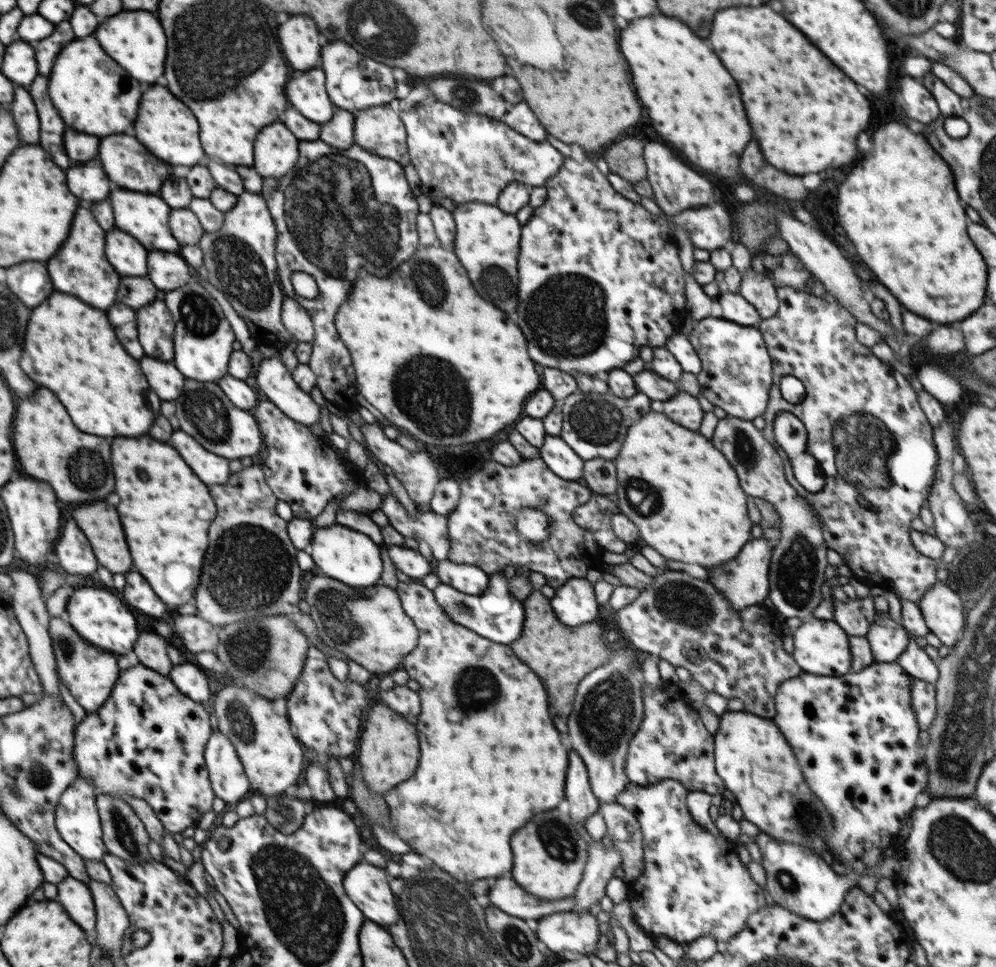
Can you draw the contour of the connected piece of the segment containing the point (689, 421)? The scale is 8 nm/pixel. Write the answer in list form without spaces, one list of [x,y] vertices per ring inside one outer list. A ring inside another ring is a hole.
[[[680,390],[679,394],[672,396],[669,400],[664,401],[664,415],[671,418],[688,430],[698,430],[702,422],[702,411],[696,397]]]

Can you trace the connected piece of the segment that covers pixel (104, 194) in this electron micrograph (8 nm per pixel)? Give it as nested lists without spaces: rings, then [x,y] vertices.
[[[98,160],[72,166],[68,170],[68,186],[72,186],[76,198],[90,202],[106,200],[110,194],[110,182]]]

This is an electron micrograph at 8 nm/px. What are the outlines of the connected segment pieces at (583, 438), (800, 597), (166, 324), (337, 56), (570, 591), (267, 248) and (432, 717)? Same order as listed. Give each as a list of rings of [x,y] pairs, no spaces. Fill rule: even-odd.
[[[578,390],[562,401],[563,423],[559,437],[584,460],[603,458],[614,461],[618,457],[628,428],[648,410],[651,410],[650,400],[640,392],[631,398],[618,398],[613,396],[610,390],[605,394],[585,394]]]
[[[726,416],[718,421],[712,436],[714,446],[728,458],[732,468],[736,471],[740,486],[746,494],[758,497],[776,506],[776,512],[780,514],[780,535],[777,545],[772,549],[770,559],[770,570],[768,573],[770,581],[769,597],[774,604],[774,612],[782,621],[797,616],[801,620],[812,618],[815,608],[823,603],[821,586],[825,582],[826,566],[828,566],[827,550],[823,538],[823,530],[818,515],[814,514],[811,504],[800,496],[800,493],[788,482],[784,473],[782,458],[778,455],[774,446],[763,435],[763,432],[754,427],[752,421],[745,421],[741,418]]]
[[[159,299],[152,306],[144,306],[144,310],[136,312],[138,316],[138,338],[144,346],[146,356],[170,362],[174,358],[175,323],[167,304]]]
[[[346,42],[328,44],[322,50],[322,70],[326,72],[326,90],[334,106],[350,110],[353,114],[372,106],[388,105],[396,98],[396,84],[392,78],[392,68],[358,54]]]
[[[569,578],[555,589],[550,604],[556,618],[568,627],[594,621],[599,608],[594,586],[586,578]]]
[[[244,191],[238,195],[232,210],[226,213],[222,228],[216,232],[205,231],[200,238],[198,245],[203,250],[203,266],[197,271],[203,280],[224,293],[252,334],[270,332],[278,342],[290,342],[293,336],[285,330],[281,320],[286,295],[277,278],[277,234],[264,196]]]
[[[399,582],[395,588],[401,600],[404,612],[412,618],[416,628],[419,630],[418,645],[408,653],[400,668],[408,672],[408,676],[412,680],[416,680],[420,684],[418,694],[420,696],[420,716],[416,723],[420,757],[419,766],[416,768],[415,774],[400,782],[400,785],[390,789],[388,793],[384,793],[383,797],[387,805],[389,813],[389,822],[392,823],[392,828],[398,836],[414,850],[413,852],[426,856],[434,862],[435,866],[441,868],[450,877],[453,877],[460,883],[472,884],[475,880],[486,879],[496,880],[499,879],[500,874],[506,874],[512,868],[512,852],[510,852],[510,838],[512,834],[522,828],[534,814],[556,808],[560,804],[560,800],[564,800],[564,778],[566,778],[566,770],[568,770],[568,752],[566,748],[560,744],[560,734],[554,728],[550,716],[548,716],[548,702],[546,702],[546,692],[542,688],[540,678],[526,666],[522,664],[510,650],[510,645],[498,644],[492,642],[488,638],[481,637],[476,632],[472,632],[465,626],[460,626],[452,622],[448,618],[448,614],[444,614],[444,610],[440,608],[440,604],[436,602],[436,598],[432,590],[429,590],[422,582]],[[460,706],[464,712],[464,720],[448,720],[448,708],[456,708]]]

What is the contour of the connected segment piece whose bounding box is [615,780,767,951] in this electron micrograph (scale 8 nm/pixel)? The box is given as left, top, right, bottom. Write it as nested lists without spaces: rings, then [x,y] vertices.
[[[660,780],[649,786],[628,784],[616,797],[615,803],[626,808],[641,826],[643,842],[643,874],[628,885],[629,901],[634,922],[649,936],[667,936],[683,946],[712,934],[718,951],[724,951],[732,936],[745,926],[750,914],[767,905],[767,893],[752,880],[747,867],[740,862],[737,848],[723,835],[714,836],[696,824],[687,808],[689,790],[680,782]]]

